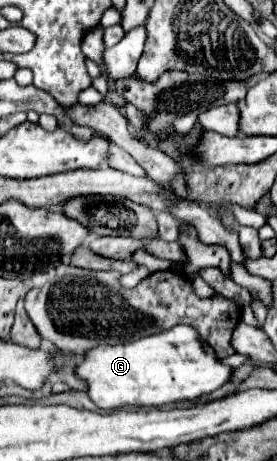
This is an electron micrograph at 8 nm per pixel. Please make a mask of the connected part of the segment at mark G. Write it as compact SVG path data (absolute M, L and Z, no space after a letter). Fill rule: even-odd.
M180 324L128 344L90 348L74 368L74 374L86 384L88 396L98 408L116 410L126 404L162 406L176 400L198 398L226 384L230 368L216 358L212 348L208 348L200 336L196 336L192 326Z

